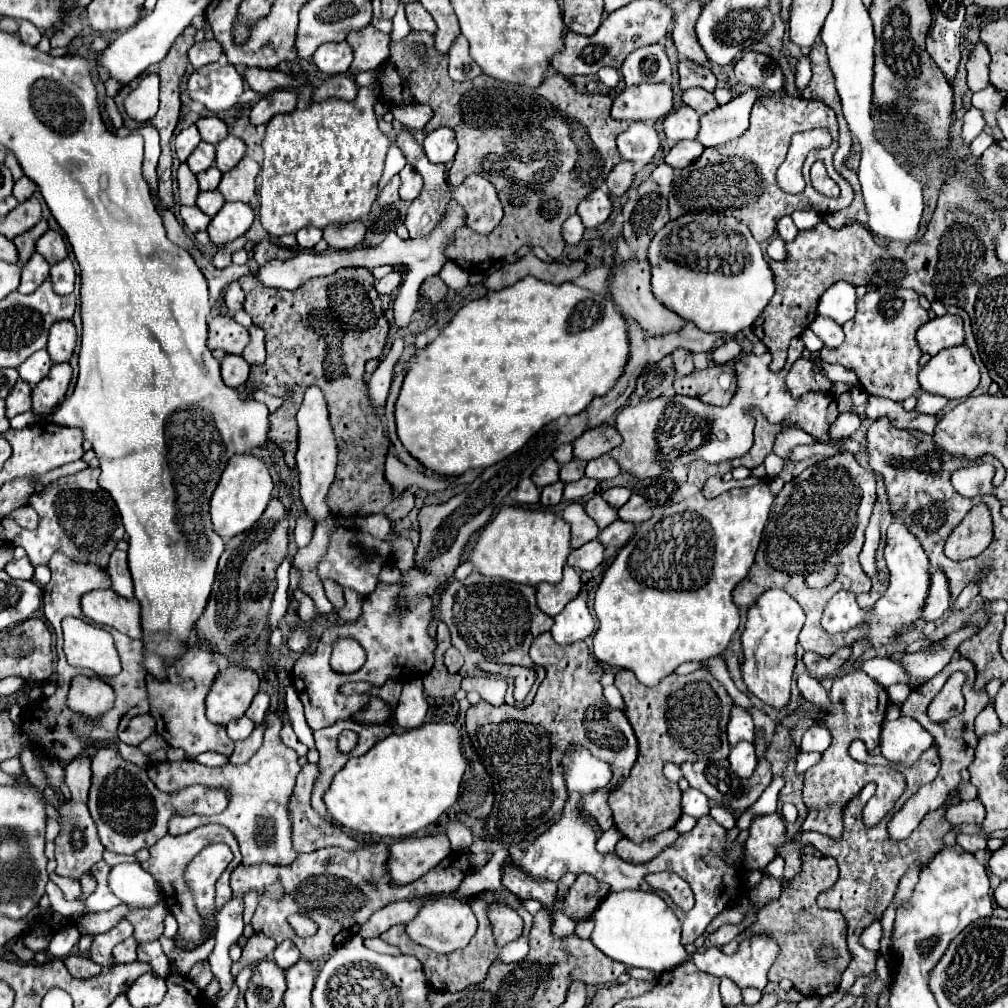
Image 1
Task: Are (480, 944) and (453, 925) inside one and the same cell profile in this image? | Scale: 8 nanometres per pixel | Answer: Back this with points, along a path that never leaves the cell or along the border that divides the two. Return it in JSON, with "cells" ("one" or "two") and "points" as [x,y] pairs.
{"cells":"two","points":[[446,954],[465,948],[477,932],[477,918],[469,903]]}

